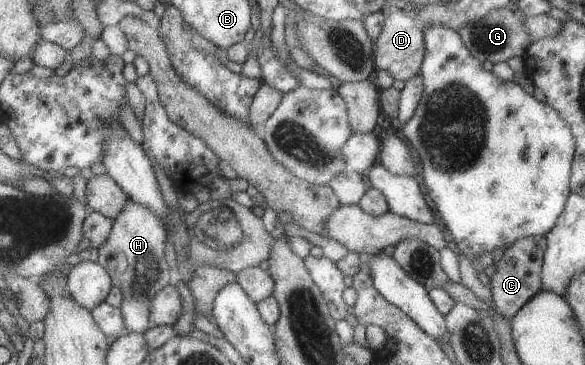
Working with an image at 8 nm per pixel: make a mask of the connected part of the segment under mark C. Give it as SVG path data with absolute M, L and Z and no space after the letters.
M530 236L515 239L504 249L494 265L490 276L490 294L503 318L513 316L537 291L541 289L542 256L546 247L544 236Z

